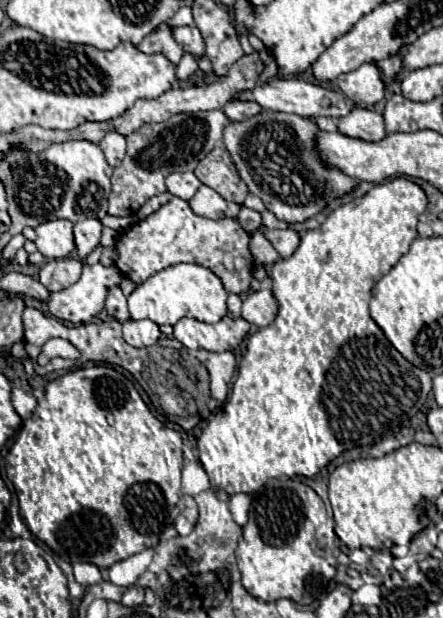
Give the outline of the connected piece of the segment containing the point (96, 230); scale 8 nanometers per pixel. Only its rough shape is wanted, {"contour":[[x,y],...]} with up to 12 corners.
{"contour":[[101,221],[75,223],[75,245],[85,259],[101,239]]}

